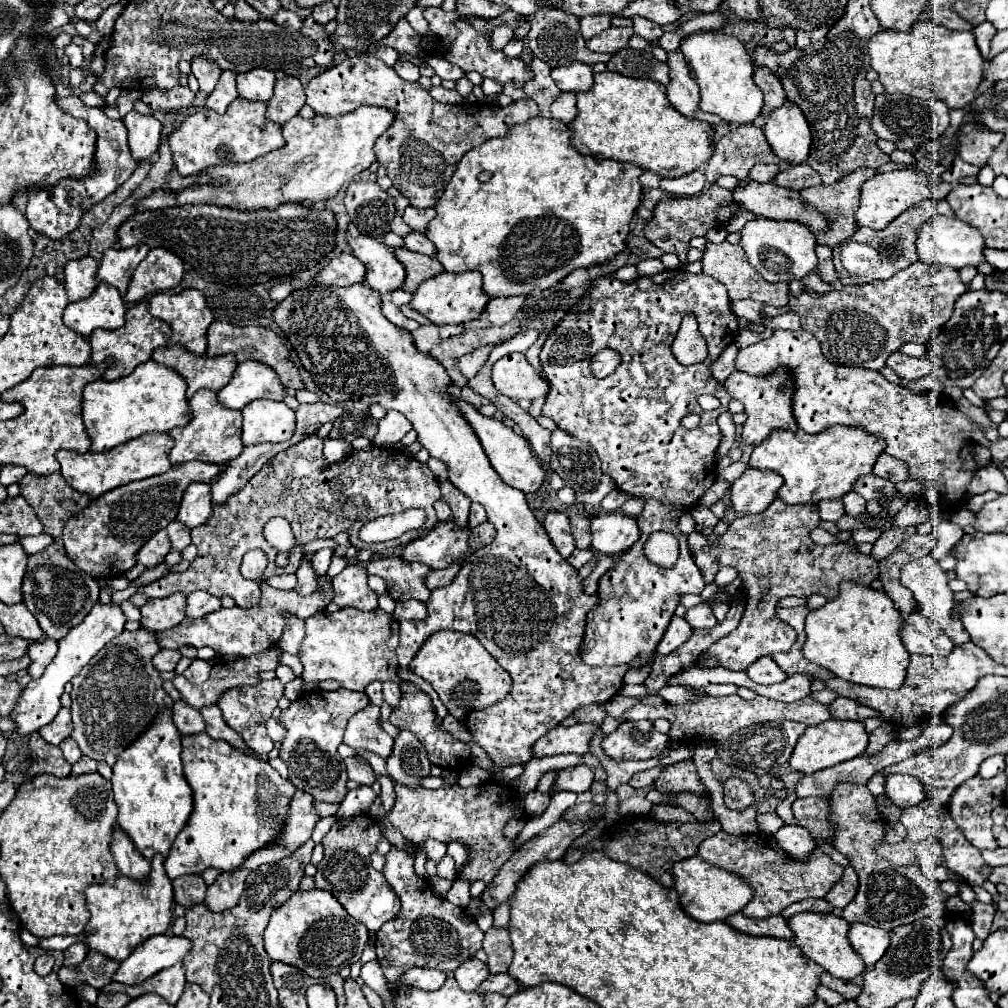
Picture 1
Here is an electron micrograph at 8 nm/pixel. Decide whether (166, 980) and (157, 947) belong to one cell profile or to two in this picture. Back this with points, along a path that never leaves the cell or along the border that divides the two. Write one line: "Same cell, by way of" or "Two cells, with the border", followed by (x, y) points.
Two cells, with the border (113, 981), (123, 982), (127, 985), (141, 984), (144, 980), (154, 976), (154, 974), (182, 963)

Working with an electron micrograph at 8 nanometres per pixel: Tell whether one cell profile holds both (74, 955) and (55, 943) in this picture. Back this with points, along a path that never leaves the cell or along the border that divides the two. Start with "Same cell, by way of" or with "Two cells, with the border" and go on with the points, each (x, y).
Two cells, with the border (63, 951), (66, 950), (66, 948), (69, 948), (72, 944), (75, 944), (76, 942), (85, 941)

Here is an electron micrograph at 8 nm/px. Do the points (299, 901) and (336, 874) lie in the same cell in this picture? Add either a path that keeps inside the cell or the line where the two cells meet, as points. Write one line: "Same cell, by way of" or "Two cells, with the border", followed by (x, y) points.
Two cells, with the border (315, 887), (318, 890), (330, 892), (356, 922), (366, 926), (371, 935)

